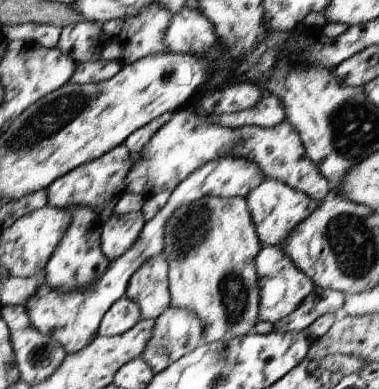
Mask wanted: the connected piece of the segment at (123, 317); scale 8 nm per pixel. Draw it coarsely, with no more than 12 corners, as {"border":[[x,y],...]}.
{"border":[[121,296],[105,312],[98,335],[112,338],[141,318],[137,302]]}

